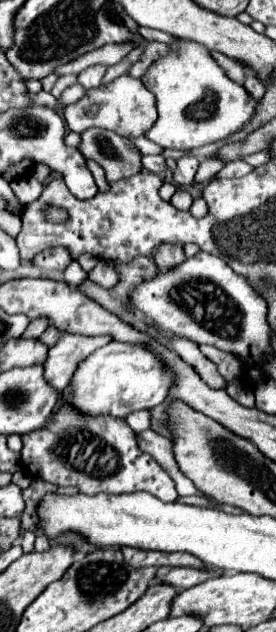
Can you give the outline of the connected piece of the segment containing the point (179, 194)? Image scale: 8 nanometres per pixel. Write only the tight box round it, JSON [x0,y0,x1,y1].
[170,190,192,210]

